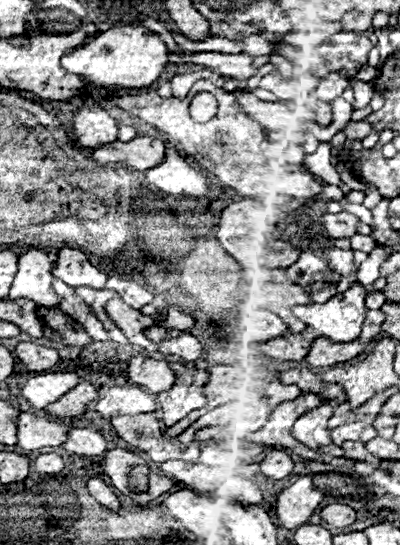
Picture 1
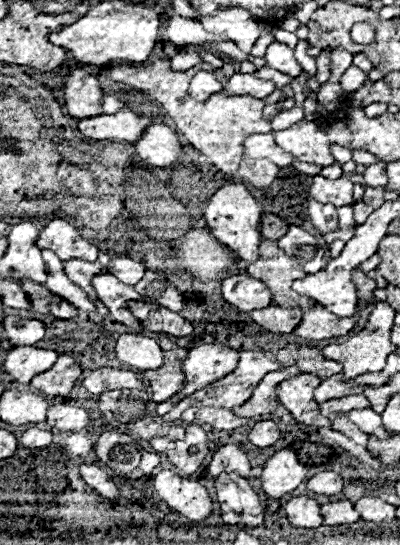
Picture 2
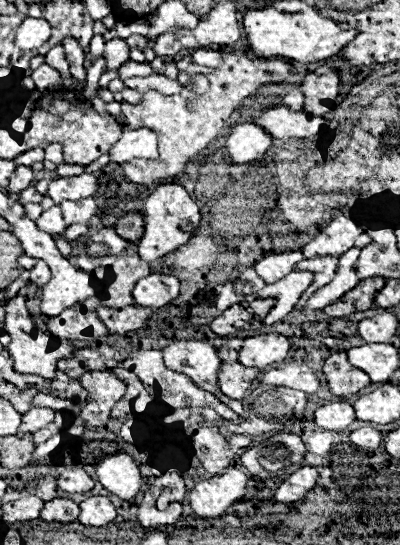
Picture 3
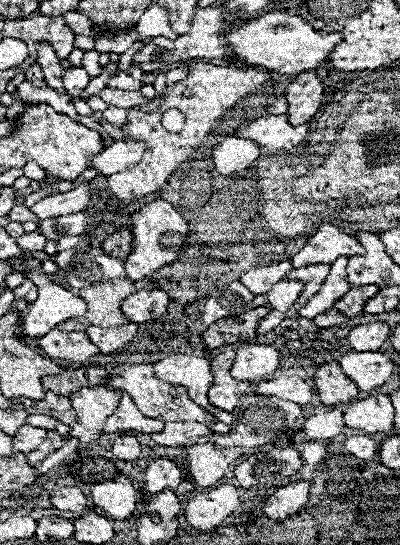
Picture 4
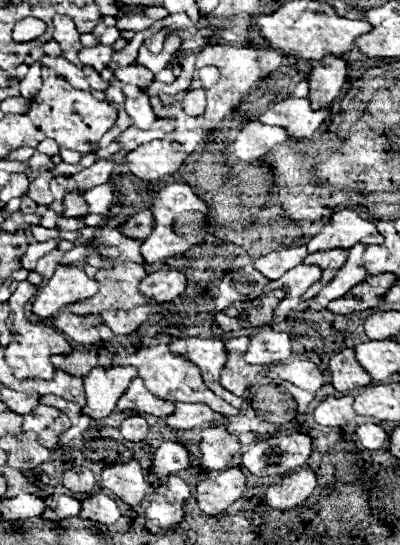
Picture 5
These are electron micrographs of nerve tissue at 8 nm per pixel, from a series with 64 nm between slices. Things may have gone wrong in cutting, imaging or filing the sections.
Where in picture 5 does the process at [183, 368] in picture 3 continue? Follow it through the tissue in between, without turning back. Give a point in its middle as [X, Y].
[209, 354]

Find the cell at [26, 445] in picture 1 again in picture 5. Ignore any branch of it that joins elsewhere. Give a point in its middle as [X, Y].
[385, 402]

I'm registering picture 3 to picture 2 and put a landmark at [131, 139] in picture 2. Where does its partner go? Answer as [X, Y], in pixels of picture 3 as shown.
[268, 139]

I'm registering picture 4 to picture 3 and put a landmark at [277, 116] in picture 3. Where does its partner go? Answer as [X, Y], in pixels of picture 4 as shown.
[258, 129]

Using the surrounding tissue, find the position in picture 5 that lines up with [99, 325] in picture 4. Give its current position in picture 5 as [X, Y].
[112, 307]

